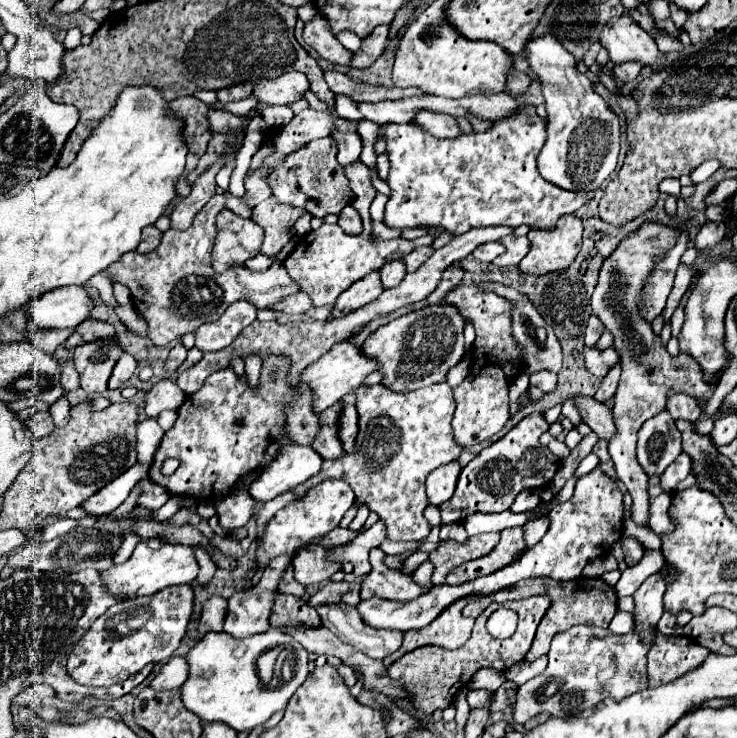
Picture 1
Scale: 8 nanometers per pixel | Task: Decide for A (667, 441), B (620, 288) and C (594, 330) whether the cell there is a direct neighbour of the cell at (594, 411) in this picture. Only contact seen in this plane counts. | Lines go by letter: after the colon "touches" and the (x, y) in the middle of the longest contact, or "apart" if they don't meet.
A: apart
B: touches (614, 423)
C: apart

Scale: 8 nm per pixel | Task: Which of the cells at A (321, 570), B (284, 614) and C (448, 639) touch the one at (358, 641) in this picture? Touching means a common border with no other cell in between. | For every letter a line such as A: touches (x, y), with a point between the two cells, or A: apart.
A: apart
B: touches (318, 615)
C: touches (397, 649)

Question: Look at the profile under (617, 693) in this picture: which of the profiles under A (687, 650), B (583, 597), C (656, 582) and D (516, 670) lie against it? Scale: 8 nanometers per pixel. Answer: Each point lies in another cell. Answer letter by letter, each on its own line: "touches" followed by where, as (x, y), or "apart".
A: touches (646, 660)
B: touches (574, 626)
C: touches (644, 630)
D: touches (538, 674)

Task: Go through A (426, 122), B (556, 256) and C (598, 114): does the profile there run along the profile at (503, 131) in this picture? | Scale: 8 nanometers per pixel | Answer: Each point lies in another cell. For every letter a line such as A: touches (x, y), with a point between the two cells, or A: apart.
A: touches (432, 134)
B: touches (555, 225)
C: touches (548, 180)

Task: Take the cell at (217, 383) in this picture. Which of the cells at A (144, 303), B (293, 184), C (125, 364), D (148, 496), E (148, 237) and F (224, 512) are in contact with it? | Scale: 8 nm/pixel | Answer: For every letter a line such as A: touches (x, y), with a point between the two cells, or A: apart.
A: apart
B: apart
C: apart
D: touches (160, 485)
E: apart
F: touches (224, 496)

